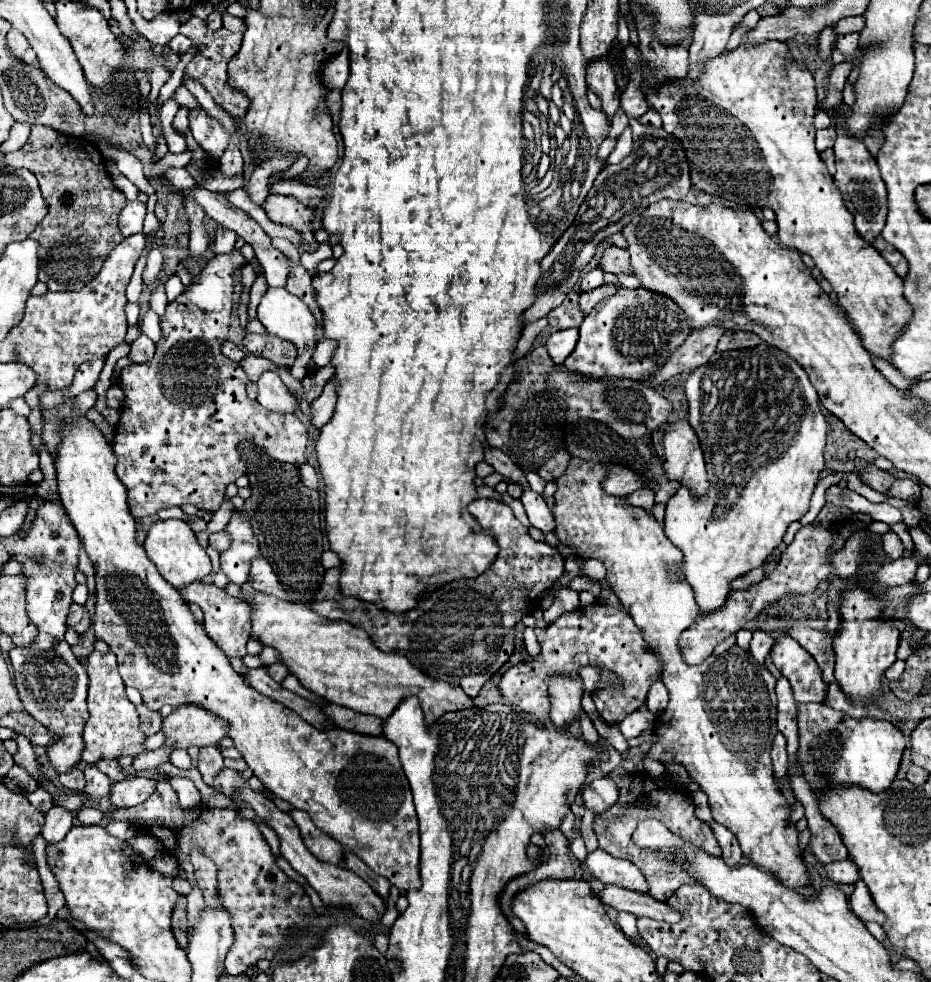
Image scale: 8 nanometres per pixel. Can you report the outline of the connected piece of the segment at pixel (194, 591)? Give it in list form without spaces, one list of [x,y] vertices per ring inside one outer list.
[[[197,580],[193,584],[187,584],[185,588],[179,588],[179,592],[181,592],[181,596],[183,596],[183,600],[187,604],[197,604],[203,610],[203,614],[205,614],[203,628],[205,628],[207,636],[217,646],[221,646],[227,656],[239,656],[239,658],[243,658],[247,654],[245,644],[249,640],[249,630],[251,630],[247,602],[243,602],[239,598],[233,598],[233,596],[225,594],[221,588],[217,588],[215,584],[205,584],[201,580]]]

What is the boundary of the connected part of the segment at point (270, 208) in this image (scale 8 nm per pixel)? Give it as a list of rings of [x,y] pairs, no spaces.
[[[269,194],[263,208],[273,222],[291,226],[297,232],[301,232],[303,242],[305,242],[305,250],[313,252],[313,250],[319,248],[319,244],[313,236],[313,228],[311,228],[311,220],[313,220],[313,210],[311,208],[303,206],[293,196],[277,196],[277,194]]]

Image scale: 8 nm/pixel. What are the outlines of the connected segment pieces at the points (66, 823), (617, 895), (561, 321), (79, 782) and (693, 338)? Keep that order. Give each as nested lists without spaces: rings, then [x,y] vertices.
[[[53,806],[45,814],[45,824],[43,824],[41,836],[49,844],[55,844],[65,838],[65,834],[71,830],[71,826],[73,826],[73,812],[69,812],[67,808],[61,808],[61,806]]]
[[[605,886],[597,898],[605,904],[615,908],[617,912],[631,912],[635,916],[645,916],[653,920],[665,920],[665,922],[677,922],[681,916],[677,910],[669,908],[665,902],[653,900],[649,894],[633,892],[621,886]]]
[[[571,290],[569,296],[565,296],[563,304],[557,306],[555,310],[549,312],[549,326],[557,328],[557,330],[565,330],[565,328],[579,328],[583,322],[583,312],[579,310],[579,292]]]
[[[71,768],[67,774],[61,774],[59,776],[59,782],[67,788],[67,790],[83,790],[85,786],[85,778],[83,778],[83,772],[79,768]]]
[[[717,324],[709,326],[709,328],[701,328],[701,332],[691,332],[691,336],[685,340],[685,344],[681,348],[677,348],[677,352],[673,352],[673,356],[655,372],[655,376],[649,378],[649,382],[661,384],[661,382],[673,378],[675,374],[691,372],[691,370],[699,368],[701,364],[707,364],[715,352],[715,346],[717,346],[719,338],[723,336],[723,332],[725,330]]]

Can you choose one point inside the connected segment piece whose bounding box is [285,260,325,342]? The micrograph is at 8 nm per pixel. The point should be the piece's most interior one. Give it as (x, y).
(300, 281)

